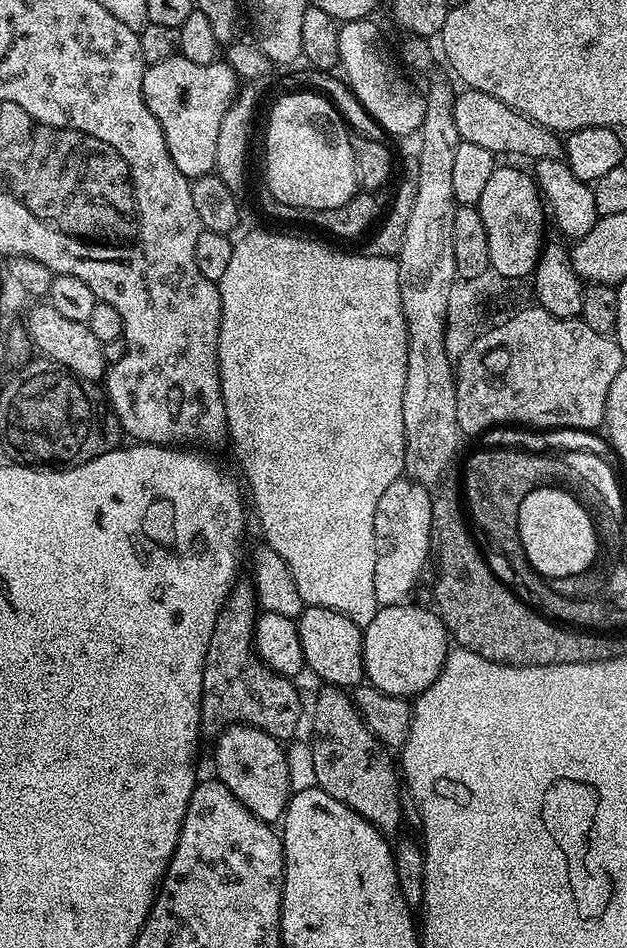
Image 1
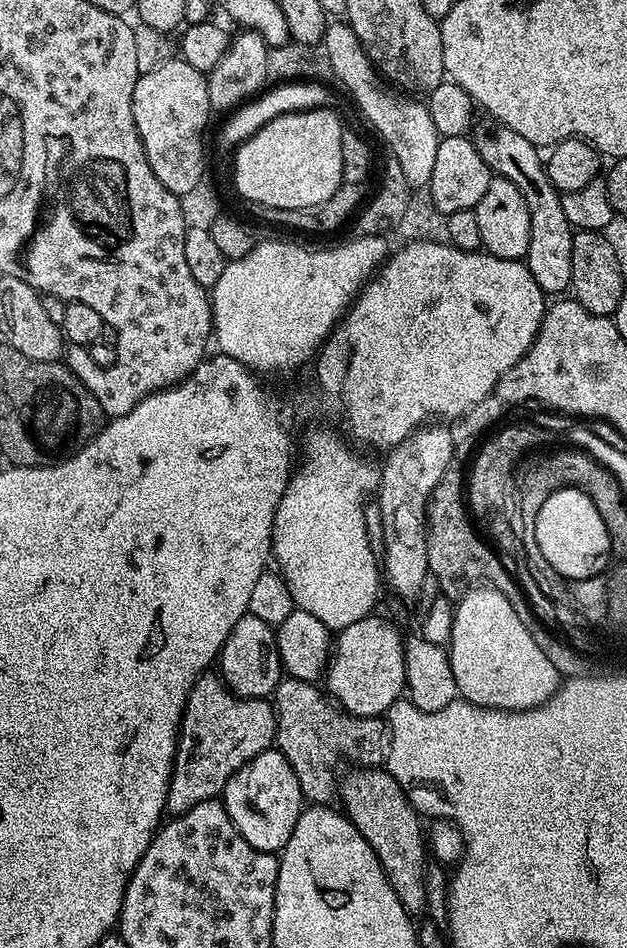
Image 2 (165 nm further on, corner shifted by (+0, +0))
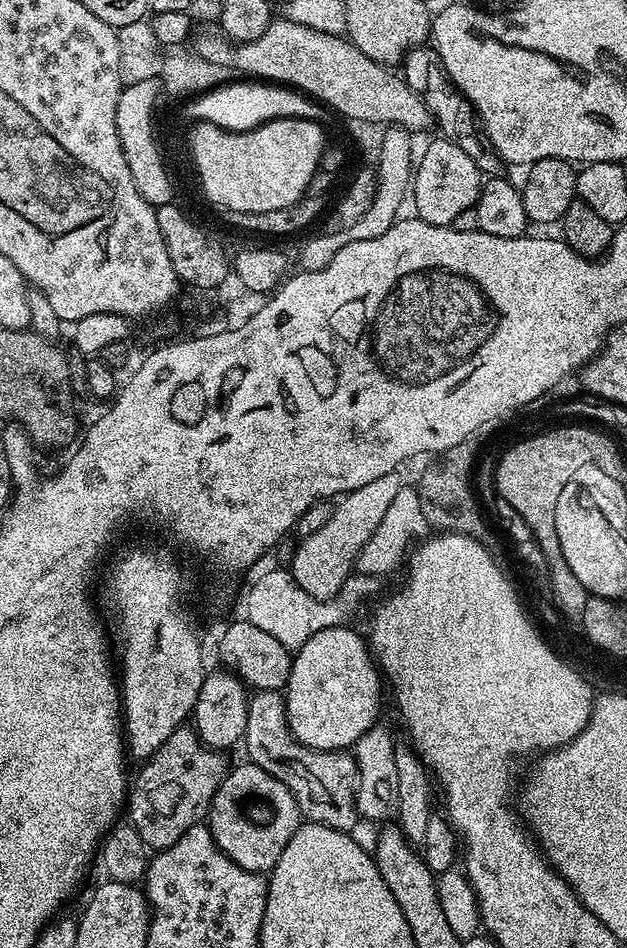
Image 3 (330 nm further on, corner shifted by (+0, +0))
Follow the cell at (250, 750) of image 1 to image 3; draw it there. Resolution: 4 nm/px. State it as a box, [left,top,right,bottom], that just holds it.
[206,763,302,874]

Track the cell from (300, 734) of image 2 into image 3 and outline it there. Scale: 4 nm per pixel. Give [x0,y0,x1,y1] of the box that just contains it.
[242,692,362,833]

